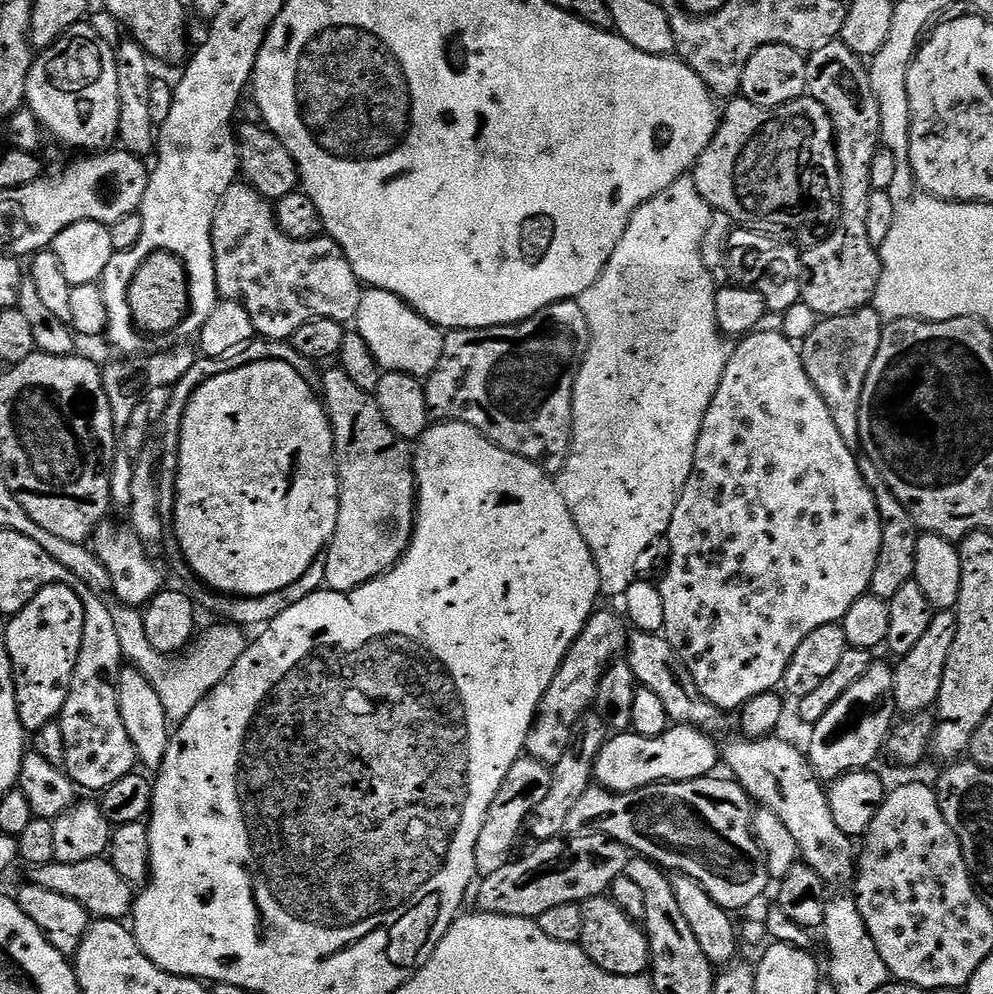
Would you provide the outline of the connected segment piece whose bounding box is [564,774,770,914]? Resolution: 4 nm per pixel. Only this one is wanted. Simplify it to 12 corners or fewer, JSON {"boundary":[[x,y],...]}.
{"boundary":[[735,779],[593,786],[569,837],[603,834],[728,912],[769,891]]}

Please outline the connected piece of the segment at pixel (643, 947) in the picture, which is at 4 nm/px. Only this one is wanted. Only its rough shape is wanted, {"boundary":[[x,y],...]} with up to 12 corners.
{"boundary":[[611,895],[580,904],[580,947],[615,976],[644,976],[648,934]]}

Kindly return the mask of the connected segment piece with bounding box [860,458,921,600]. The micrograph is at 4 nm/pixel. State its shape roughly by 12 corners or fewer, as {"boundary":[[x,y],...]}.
{"boundary":[[872,460],[860,473],[884,522],[870,592],[889,600],[915,577],[921,533]]}

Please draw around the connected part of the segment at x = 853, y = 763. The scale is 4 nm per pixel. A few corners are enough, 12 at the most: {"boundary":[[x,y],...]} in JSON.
{"boundary":[[874,662],[815,725],[821,781],[872,766],[897,719]]}

